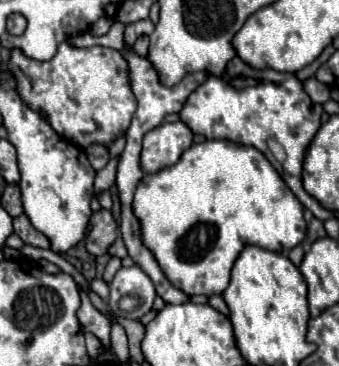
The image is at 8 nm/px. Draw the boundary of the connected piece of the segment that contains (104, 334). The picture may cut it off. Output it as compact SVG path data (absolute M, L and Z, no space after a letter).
M80 289L80 297L82 297L82 305L78 309L78 321L82 325L82 331L90 331L94 333L104 347L110 347L110 321L108 317L104 317L88 299L88 295Z

